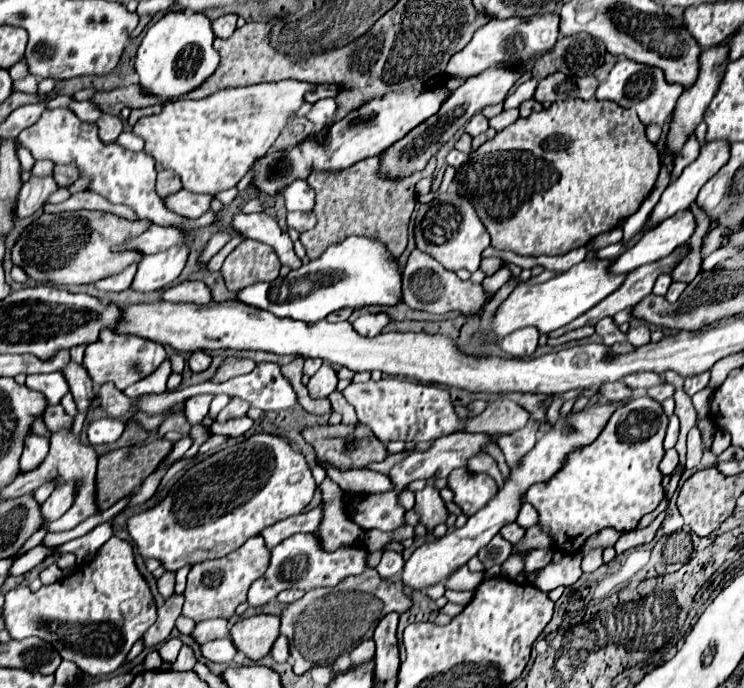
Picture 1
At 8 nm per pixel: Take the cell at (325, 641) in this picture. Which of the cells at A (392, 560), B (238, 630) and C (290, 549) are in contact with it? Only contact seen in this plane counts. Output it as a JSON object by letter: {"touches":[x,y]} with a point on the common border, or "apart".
{"A":{"touches":[380,575]},"B":{"touches":[279,625]},"C":{"touches":[339,581]}}

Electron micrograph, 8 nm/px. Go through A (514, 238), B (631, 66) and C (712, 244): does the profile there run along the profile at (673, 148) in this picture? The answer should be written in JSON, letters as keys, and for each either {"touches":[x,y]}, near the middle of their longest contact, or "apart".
{"A":{"touches":[658,158]},"B":{"touches":[677,100]},"C":"apart"}

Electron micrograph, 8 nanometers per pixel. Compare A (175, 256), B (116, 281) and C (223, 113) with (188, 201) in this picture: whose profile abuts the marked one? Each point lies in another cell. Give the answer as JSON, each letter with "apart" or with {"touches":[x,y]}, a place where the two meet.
{"A":"apart","B":"apart","C":{"touches":[198,192]}}

